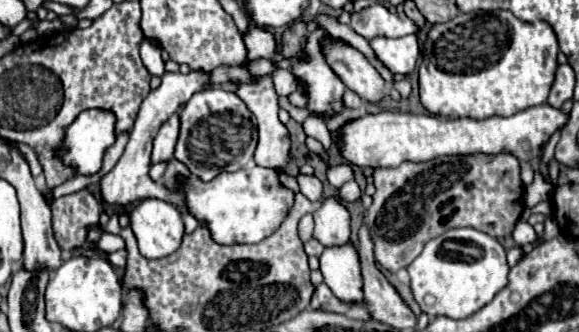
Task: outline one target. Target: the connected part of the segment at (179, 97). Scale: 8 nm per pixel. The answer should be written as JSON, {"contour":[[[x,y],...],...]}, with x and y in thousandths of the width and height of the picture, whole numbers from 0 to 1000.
{"contour":[[[326,214],[323,226],[316,220],[285,220],[278,232],[278,262],[261,274],[254,286],[254,298],[244,310],[244,328],[240,328],[240,346],[237,346],[237,364],[233,364],[233,383],[230,395],[223,401],[223,425],[219,425],[219,443],[209,467],[209,479],[202,485],[202,497],[195,503],[192,521],[185,521],[178,539],[174,539],[174,581],[178,581],[178,605],[185,617],[195,617],[195,623],[223,623],[226,611],[240,605],[240,599],[254,599],[254,593],[268,593],[268,599],[282,599],[282,605],[292,605],[299,611],[302,623],[313,630],[316,648],[326,642],[326,623],[320,611],[320,593],[309,587],[309,581],[299,581],[295,569],[282,563],[278,551],[264,551],[261,533],[257,533],[257,479],[261,479],[261,437],[264,437],[264,419],[275,395],[275,383],[295,352],[302,346],[330,286],[358,268],[361,256],[361,220],[358,214]]]}

